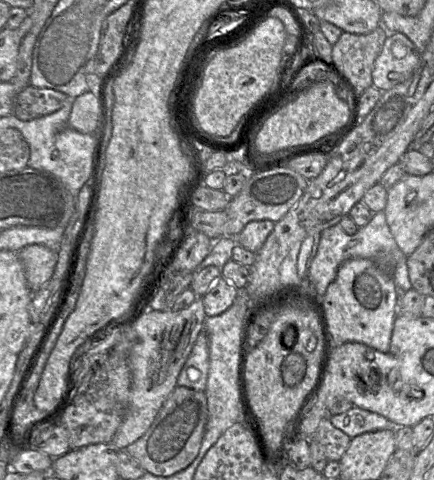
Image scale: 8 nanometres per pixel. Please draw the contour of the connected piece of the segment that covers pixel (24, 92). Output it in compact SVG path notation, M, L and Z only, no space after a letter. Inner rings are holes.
M29 84L17 92L13 114L23 121L33 120L59 110L67 100L62 92Z

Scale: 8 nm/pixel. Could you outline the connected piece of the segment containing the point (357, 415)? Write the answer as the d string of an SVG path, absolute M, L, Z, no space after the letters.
M353 406L345 413L332 415L330 422L351 439L366 432L384 429L394 431L394 427L397 427L387 418L356 406Z

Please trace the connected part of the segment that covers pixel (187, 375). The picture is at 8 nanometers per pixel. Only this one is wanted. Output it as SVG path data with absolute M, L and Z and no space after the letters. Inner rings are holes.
M202 331L191 350L178 378L177 385L205 392L209 373L208 337Z

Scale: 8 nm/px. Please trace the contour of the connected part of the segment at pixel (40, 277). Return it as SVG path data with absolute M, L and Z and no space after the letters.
M31 244L18 251L26 280L32 293L41 289L52 277L57 252L41 244Z

